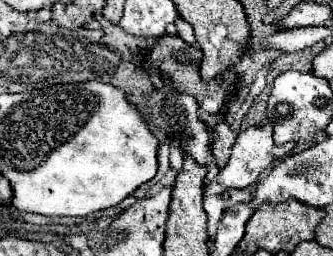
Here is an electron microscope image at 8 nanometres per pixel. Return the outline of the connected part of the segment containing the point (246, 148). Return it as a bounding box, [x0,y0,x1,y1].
[203,123,291,195]

